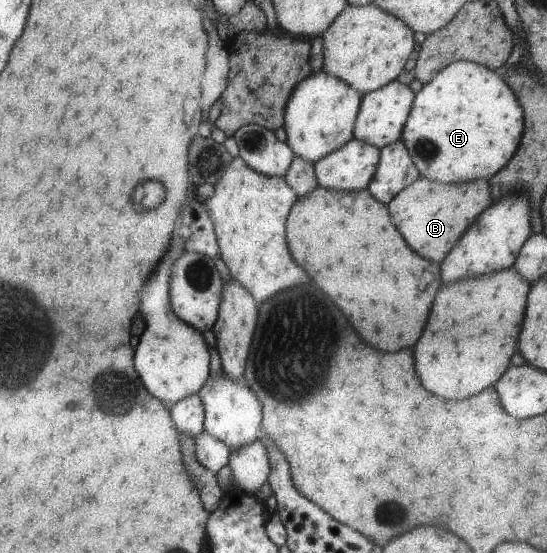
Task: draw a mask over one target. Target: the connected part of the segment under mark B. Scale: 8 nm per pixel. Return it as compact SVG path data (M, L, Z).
M421 177L396 192L387 206L391 222L395 224L397 232L403 236L407 246L421 258L439 264L475 217L488 207L491 200L490 188L485 180L457 184L440 183Z

